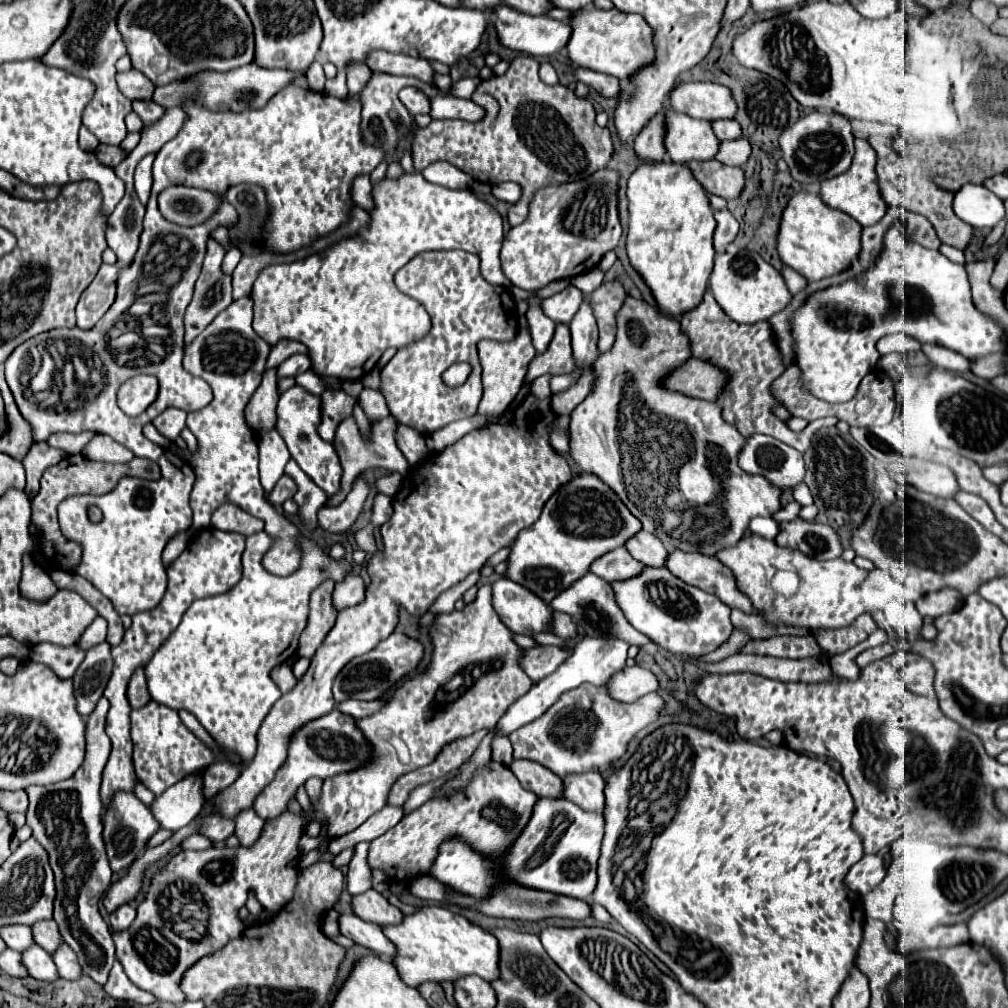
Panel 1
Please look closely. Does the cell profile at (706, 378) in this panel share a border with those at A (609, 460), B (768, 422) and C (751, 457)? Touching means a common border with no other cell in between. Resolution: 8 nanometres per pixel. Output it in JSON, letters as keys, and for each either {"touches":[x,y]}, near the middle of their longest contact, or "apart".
{"A":{"touches":[678,392]},"B":{"touches":[714,365]},"C":"apart"}

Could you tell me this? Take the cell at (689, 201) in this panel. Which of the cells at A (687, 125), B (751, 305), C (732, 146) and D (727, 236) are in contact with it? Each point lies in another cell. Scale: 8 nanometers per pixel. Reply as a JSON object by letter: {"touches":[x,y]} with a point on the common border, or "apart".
{"A":{"touches":[674,161]},"B":{"touches":[711,269]},"C":"apart","D":{"touches":[713,231]}}

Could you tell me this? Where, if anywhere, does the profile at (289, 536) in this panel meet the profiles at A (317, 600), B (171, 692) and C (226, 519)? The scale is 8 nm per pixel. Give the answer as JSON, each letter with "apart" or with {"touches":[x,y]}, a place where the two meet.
{"A":"apart","B":{"touches":[270,546]},"C":{"touches":[239,508]}}

